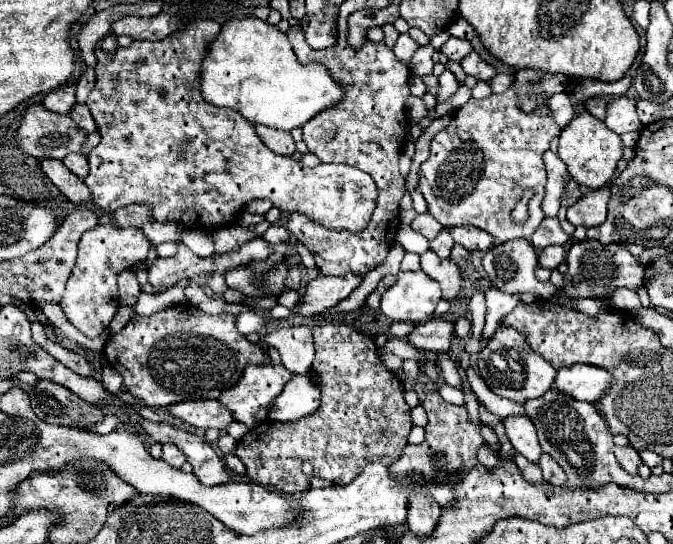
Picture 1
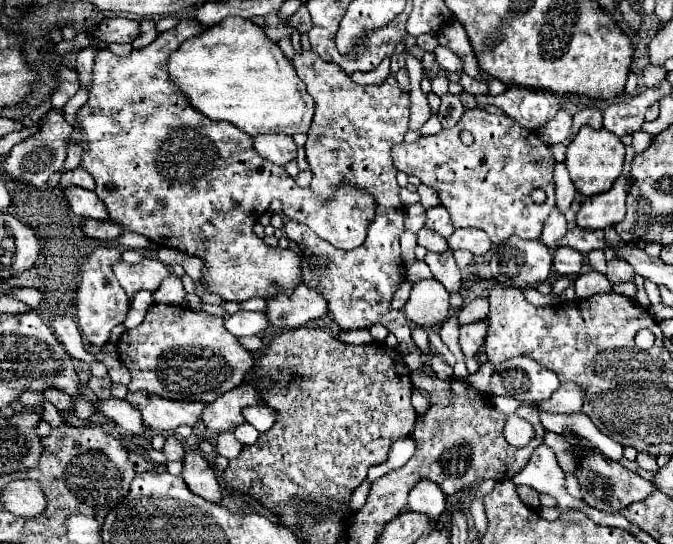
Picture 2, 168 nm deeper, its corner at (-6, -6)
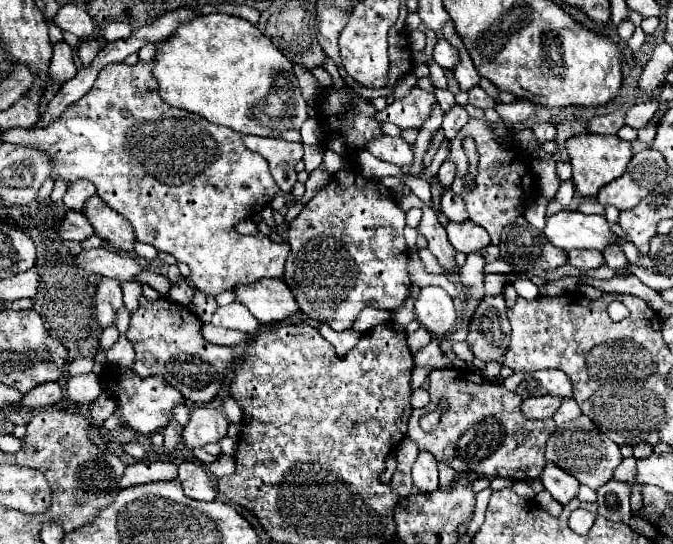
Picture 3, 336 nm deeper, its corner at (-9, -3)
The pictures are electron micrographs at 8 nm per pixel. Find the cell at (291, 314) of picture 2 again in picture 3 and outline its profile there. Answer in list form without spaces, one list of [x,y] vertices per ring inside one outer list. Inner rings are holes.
[[[263,277],[257,283],[235,287],[237,301],[243,303],[259,323],[277,323],[299,315],[299,303],[283,279]]]

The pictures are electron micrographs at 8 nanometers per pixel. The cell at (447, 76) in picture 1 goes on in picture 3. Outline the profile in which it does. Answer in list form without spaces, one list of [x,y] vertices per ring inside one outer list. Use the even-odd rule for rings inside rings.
[[[455,103],[447,113],[445,113],[445,119],[443,119],[443,131],[445,131],[445,139],[453,139],[453,135],[457,135],[457,131],[467,123],[469,115],[465,111],[463,105]]]

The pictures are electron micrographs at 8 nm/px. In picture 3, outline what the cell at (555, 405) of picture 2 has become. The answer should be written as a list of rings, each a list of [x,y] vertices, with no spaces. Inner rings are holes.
[[[543,395],[543,397],[531,397],[523,401],[523,413],[529,419],[549,419],[555,415],[559,405],[563,403],[561,397],[555,395]]]

